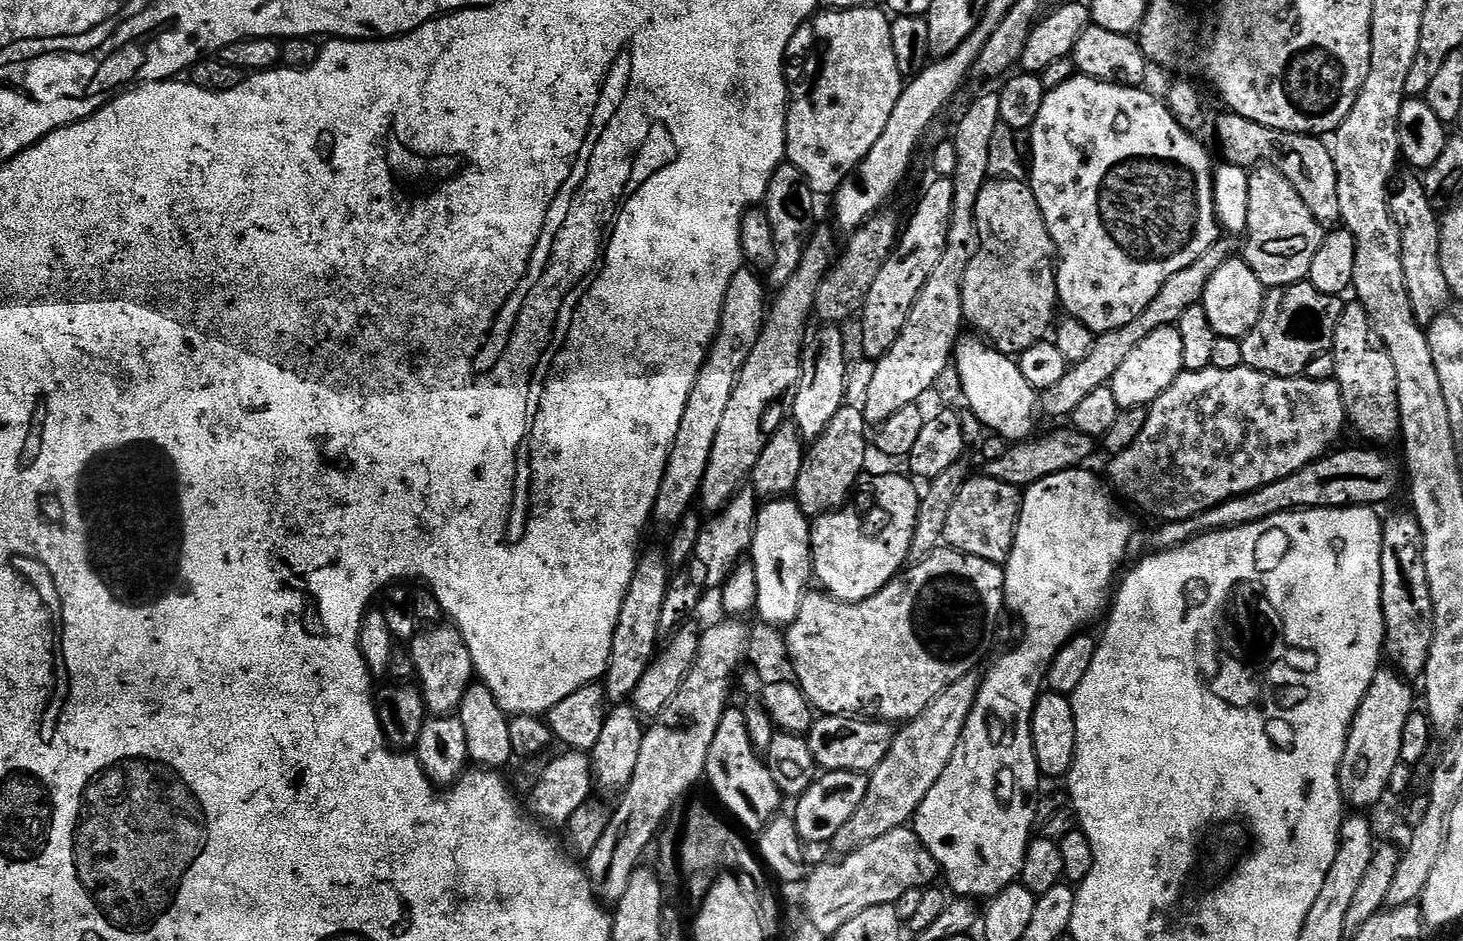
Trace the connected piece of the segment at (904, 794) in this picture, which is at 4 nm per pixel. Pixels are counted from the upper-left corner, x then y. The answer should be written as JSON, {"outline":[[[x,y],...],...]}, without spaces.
{"outline":[[[974,671],[958,678],[958,682],[950,682],[950,686],[946,686],[946,690],[942,690],[942,694],[938,694],[938,698],[934,698],[934,702],[930,702],[930,706],[926,706],[926,710],[922,710],[918,718],[907,721],[897,731],[886,758],[882,758],[879,766],[868,776],[866,798],[862,798],[850,822],[846,822],[846,826],[842,826],[842,830],[838,830],[838,834],[834,834],[830,842],[830,848],[833,848],[836,854],[849,856],[862,846],[866,846],[866,842],[874,842],[874,838],[882,838],[882,834],[890,834],[890,830],[905,827],[915,817],[918,806],[922,806],[922,798],[930,794],[930,786],[934,786],[934,782],[942,778],[942,770],[946,770],[946,762],[950,762],[950,758],[954,758],[954,750],[958,750],[958,742],[962,738],[966,718],[970,718],[970,710],[978,698],[981,679],[981,673]]]}

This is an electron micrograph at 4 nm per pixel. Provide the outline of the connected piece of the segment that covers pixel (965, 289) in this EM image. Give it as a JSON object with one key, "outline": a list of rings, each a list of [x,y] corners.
{"outline":[[[995,178],[989,179],[988,183],[984,185],[984,189],[978,194],[978,206],[976,207],[976,225],[978,226],[978,234],[980,235],[980,247],[976,249],[976,253],[974,254],[974,258],[968,265],[966,266],[966,270],[964,271],[964,281],[962,282],[962,306],[964,307],[964,318],[965,321],[969,325],[973,324],[974,327],[977,328],[979,335],[983,337],[987,343],[991,344],[993,348],[997,348],[1000,352],[1003,352],[1004,355],[1010,356],[1013,358],[1019,357],[1020,353],[1024,352],[1030,346],[1034,346],[1035,344],[1041,343],[1045,339],[1044,336],[1049,335],[1050,329],[1053,327],[1054,319],[1052,320],[1052,315],[1055,314],[1056,308],[1058,312],[1058,297],[1056,294],[1056,273],[1054,271],[1054,249],[1052,247],[1052,239],[1050,238],[1050,234],[1048,233],[1048,227],[1046,226],[1046,222],[1042,218],[1042,210],[1038,206],[1038,202],[1034,198],[1034,194],[1032,193],[1031,187],[1024,180],[998,180]]]}

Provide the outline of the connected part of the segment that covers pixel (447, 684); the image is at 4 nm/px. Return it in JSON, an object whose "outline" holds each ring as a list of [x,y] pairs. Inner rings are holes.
{"outline":[[[451,623],[417,631],[410,641],[415,679],[424,696],[424,707],[432,716],[450,716],[459,709],[466,690],[474,682],[474,669],[470,650],[462,634]],[[420,679],[420,680],[419,680]]]}

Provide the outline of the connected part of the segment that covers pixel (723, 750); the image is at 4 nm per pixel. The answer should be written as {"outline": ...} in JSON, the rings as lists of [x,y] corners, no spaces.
{"outline":[[[729,707],[724,713],[718,726],[718,734],[714,734],[714,742],[710,742],[706,780],[707,783],[712,783],[717,798],[752,831],[752,834],[759,833],[760,829],[766,827],[781,811],[780,790],[774,784],[761,753],[756,752],[750,742],[744,713],[739,707]]]}

